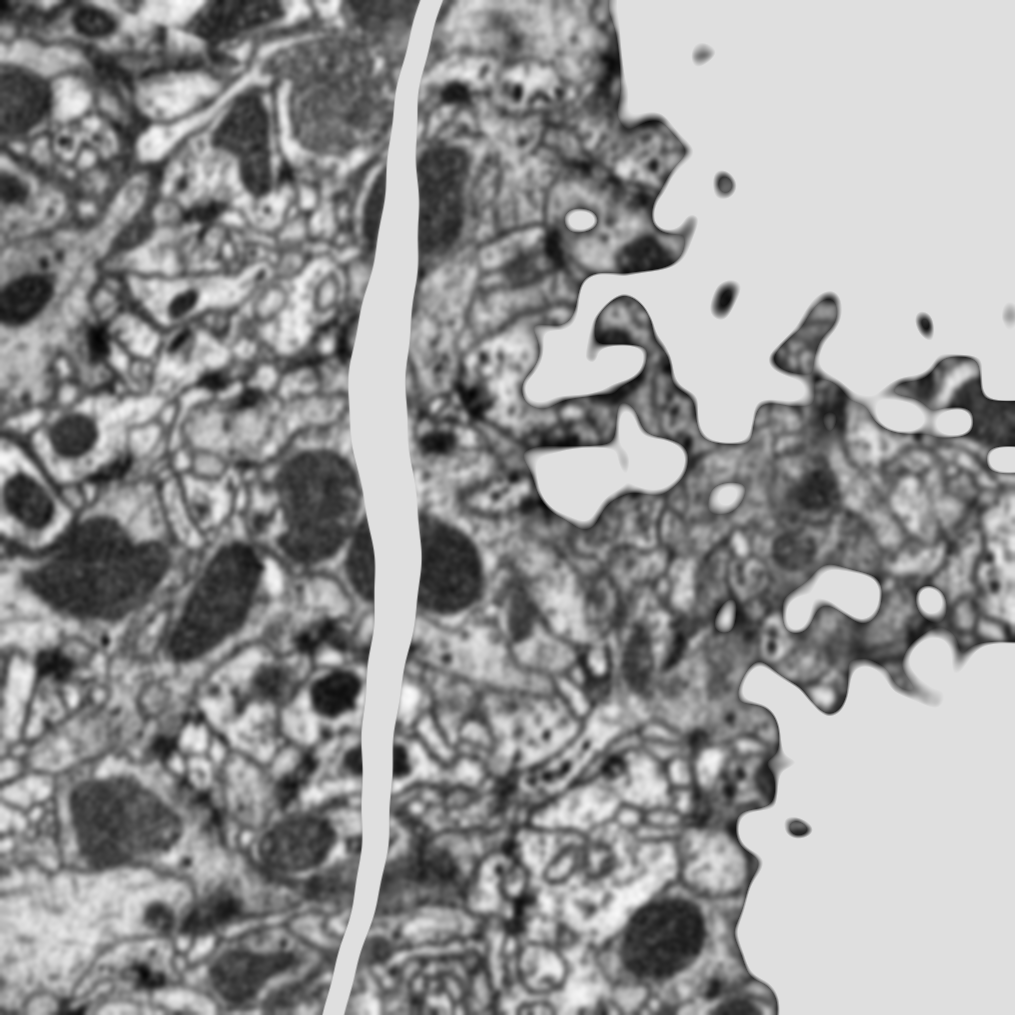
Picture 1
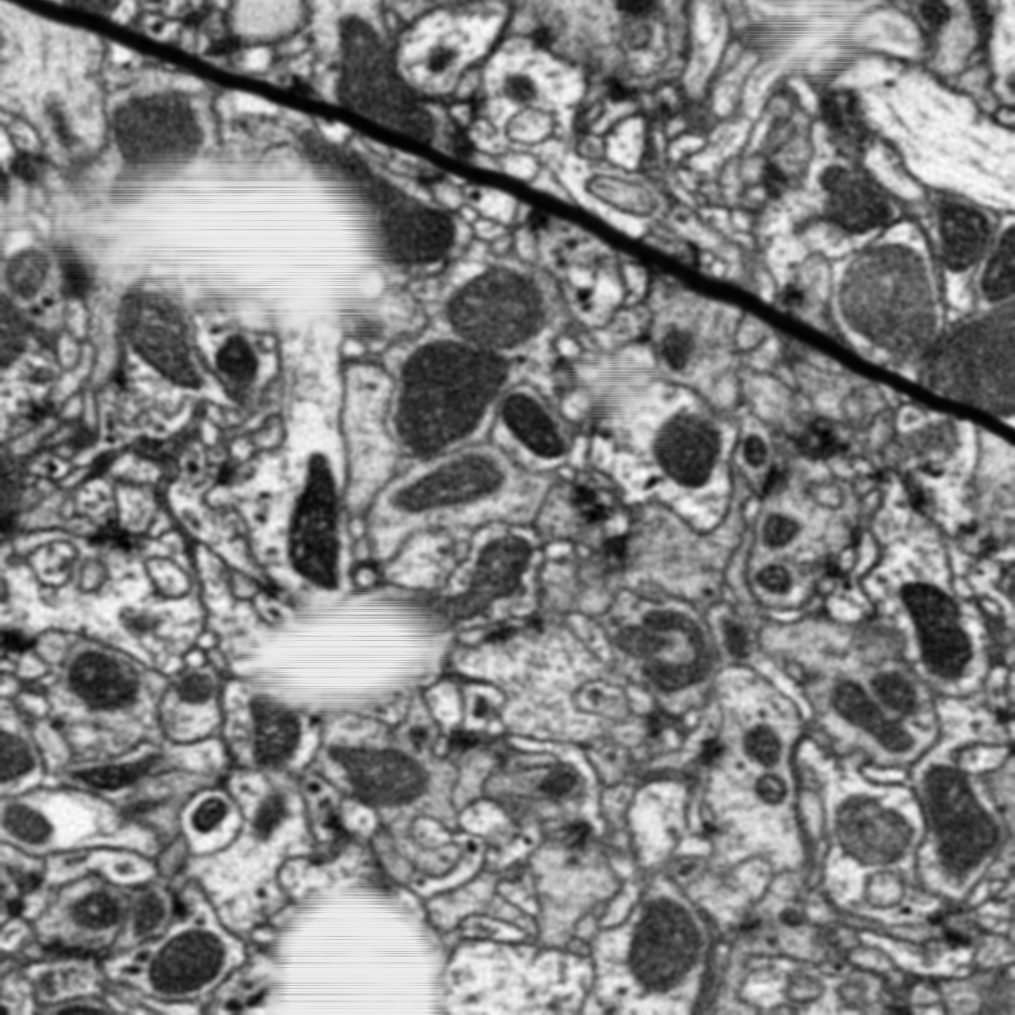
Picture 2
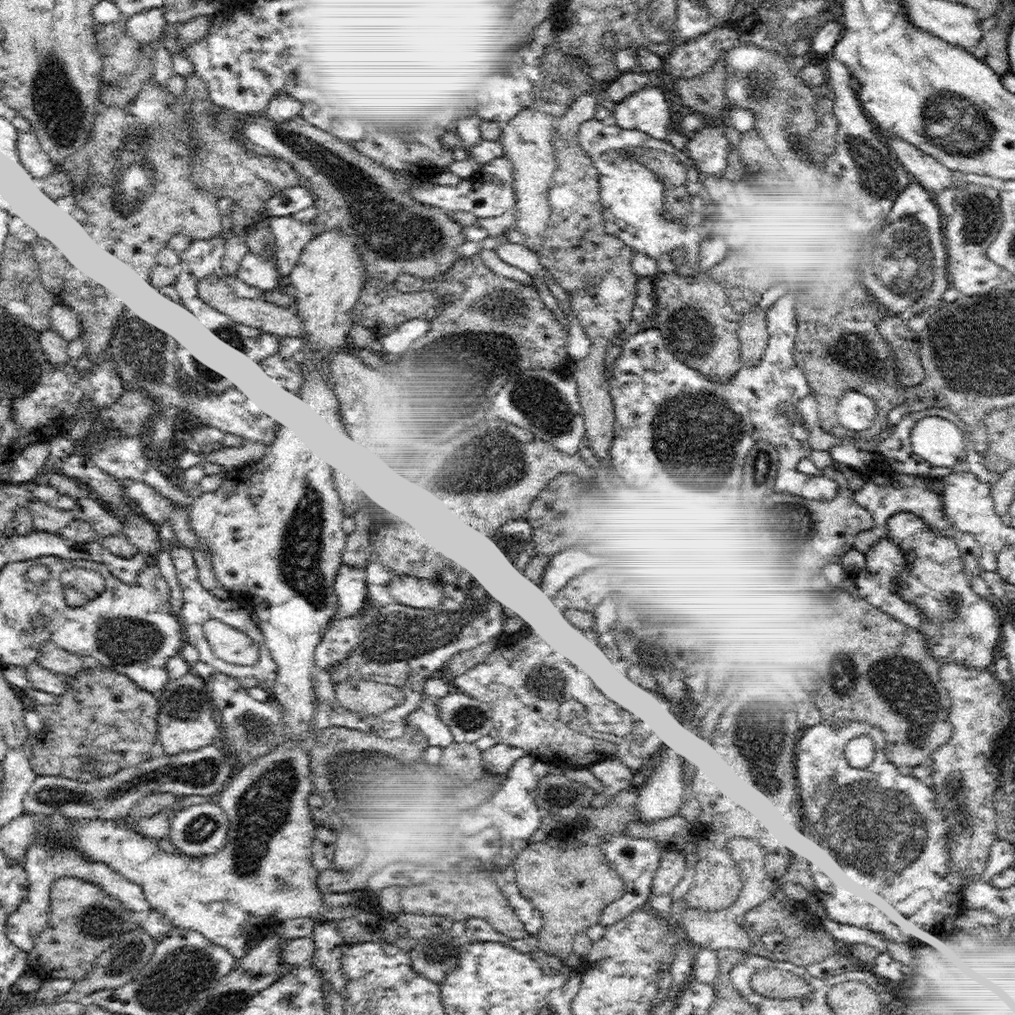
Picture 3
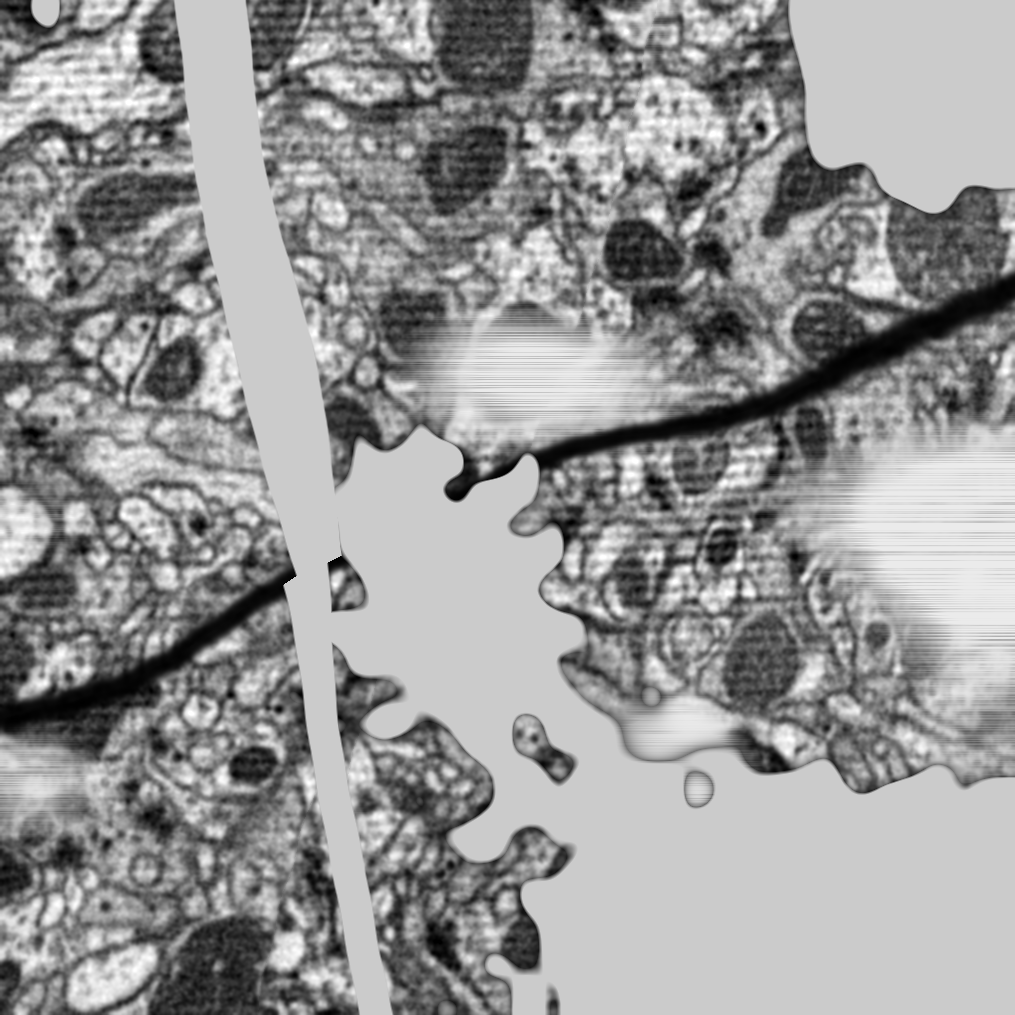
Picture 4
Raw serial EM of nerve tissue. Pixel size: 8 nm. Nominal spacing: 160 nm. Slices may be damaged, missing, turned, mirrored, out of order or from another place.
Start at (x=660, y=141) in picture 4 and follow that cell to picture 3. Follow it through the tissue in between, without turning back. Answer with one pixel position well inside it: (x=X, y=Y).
(x=888, y=492)

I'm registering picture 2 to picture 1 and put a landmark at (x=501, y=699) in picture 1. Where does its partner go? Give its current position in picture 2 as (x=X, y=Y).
(x=323, y=489)

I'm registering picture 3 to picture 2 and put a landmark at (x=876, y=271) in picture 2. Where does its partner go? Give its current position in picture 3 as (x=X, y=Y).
(x=894, y=242)

